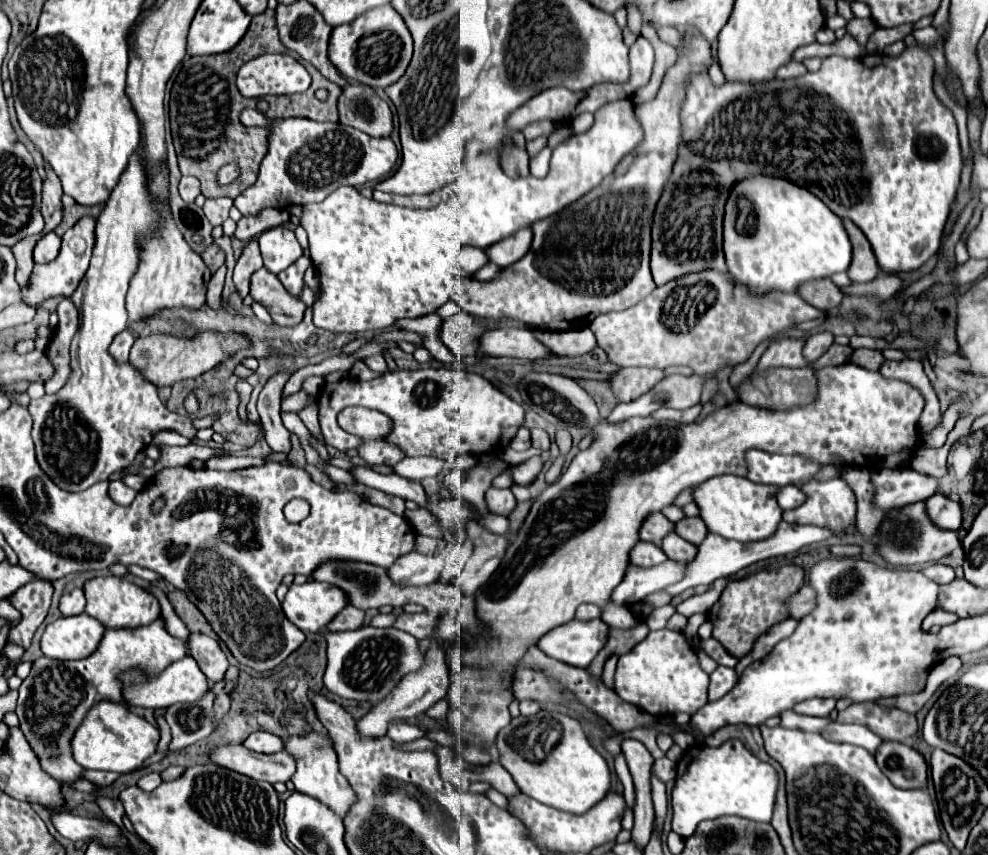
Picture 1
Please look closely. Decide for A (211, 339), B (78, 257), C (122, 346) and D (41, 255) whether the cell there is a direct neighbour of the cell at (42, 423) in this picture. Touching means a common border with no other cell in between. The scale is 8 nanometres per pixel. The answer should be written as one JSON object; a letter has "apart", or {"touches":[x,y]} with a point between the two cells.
{"A":{"touches":[143,374]},"B":{"touches":[89,260]},"C":{"touches":[111,353]},"D":"apart"}

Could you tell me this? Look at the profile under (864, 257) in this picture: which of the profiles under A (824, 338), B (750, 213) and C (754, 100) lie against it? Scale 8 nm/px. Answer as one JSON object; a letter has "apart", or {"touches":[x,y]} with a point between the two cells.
{"A":"apart","B":{"touches":[850,243]},"C":{"touches":[866,239]}}

